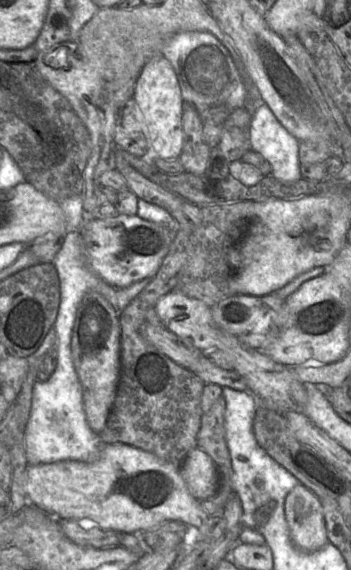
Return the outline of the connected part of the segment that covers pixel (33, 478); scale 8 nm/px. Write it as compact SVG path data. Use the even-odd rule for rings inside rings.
M107 444L100 457L93 462L59 461L30 465L27 470L25 492L29 504L57 519L73 519L81 523L119 533L140 533L168 521L183 522L189 528L199 528L209 517L189 492L178 468L153 453L127 444Z

